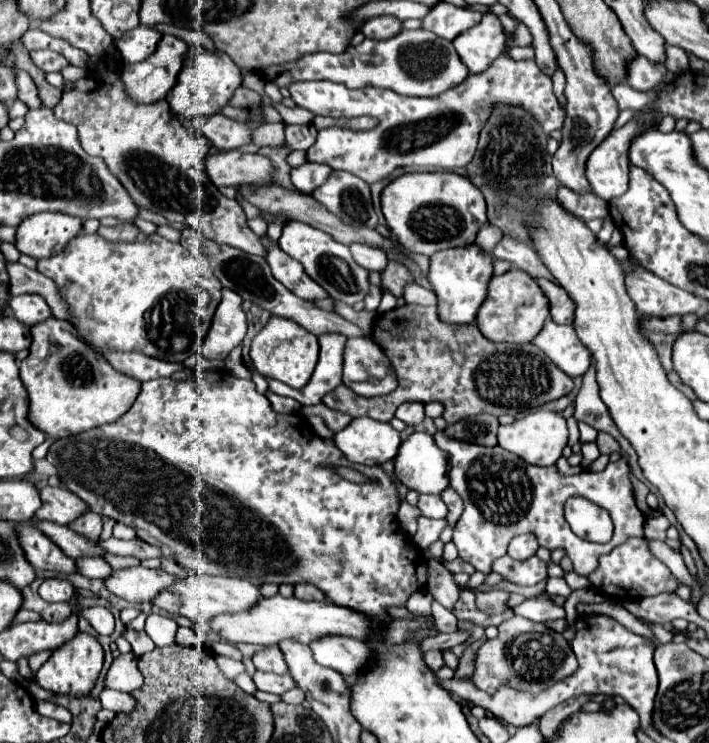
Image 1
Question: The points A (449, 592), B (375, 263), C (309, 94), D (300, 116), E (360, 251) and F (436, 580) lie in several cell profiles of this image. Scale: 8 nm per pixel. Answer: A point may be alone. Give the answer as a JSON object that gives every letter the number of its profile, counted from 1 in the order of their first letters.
{"A":1,"B":2,"C":3,"D":4,"E":2,"F":1}

